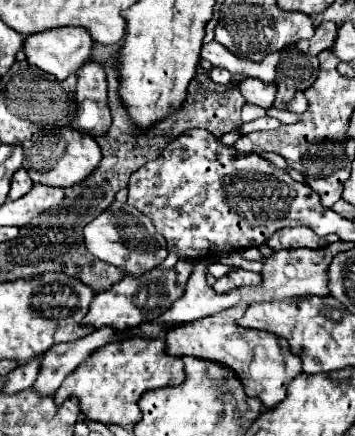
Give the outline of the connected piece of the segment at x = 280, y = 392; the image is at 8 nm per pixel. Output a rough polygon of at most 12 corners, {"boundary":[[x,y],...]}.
{"boundary":[[247,305],[167,331],[167,353],[223,365],[265,409],[301,359],[285,339],[239,327]]}

